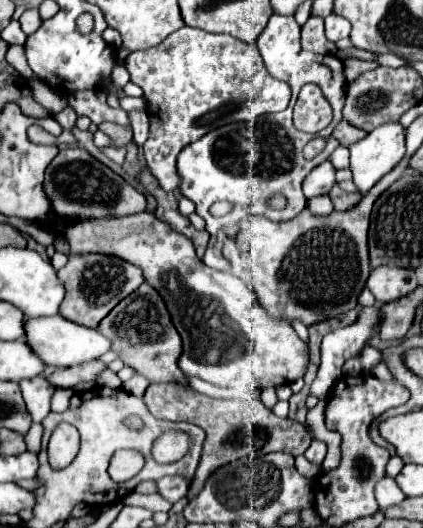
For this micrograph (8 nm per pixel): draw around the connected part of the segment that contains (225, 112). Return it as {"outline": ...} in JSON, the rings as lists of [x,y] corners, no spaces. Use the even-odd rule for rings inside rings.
{"outline":[[[189,26],[169,34],[159,46],[131,52],[125,58],[125,68],[131,82],[145,92],[149,114],[149,138],[143,144],[145,158],[151,174],[167,192],[177,192],[179,188],[175,160],[183,146],[219,126],[281,112],[291,98],[287,83],[259,76],[267,74],[267,70],[257,46],[229,34],[211,34]]]}

